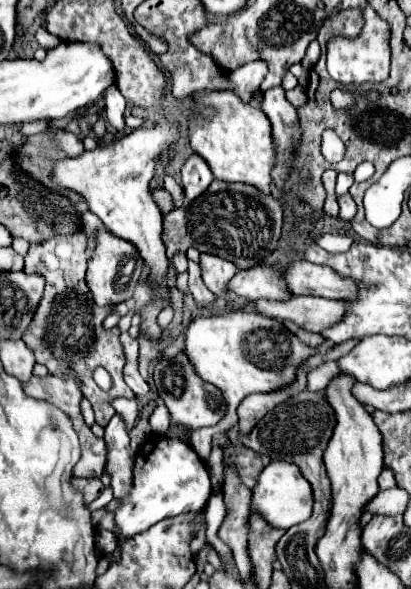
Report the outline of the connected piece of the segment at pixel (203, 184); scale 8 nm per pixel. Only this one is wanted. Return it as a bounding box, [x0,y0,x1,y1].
[181,153,213,201]

